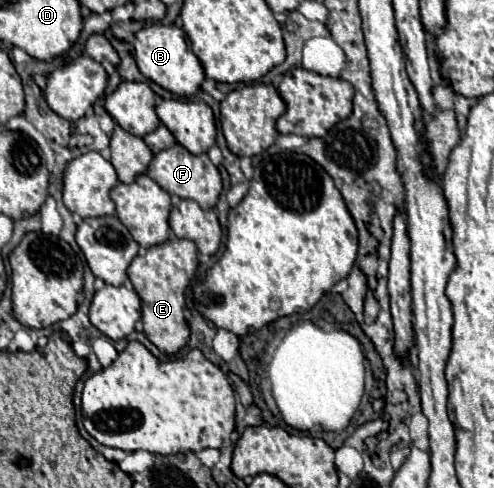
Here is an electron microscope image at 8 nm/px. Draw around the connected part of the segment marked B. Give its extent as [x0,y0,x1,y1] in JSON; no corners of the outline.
[134,24,206,96]

